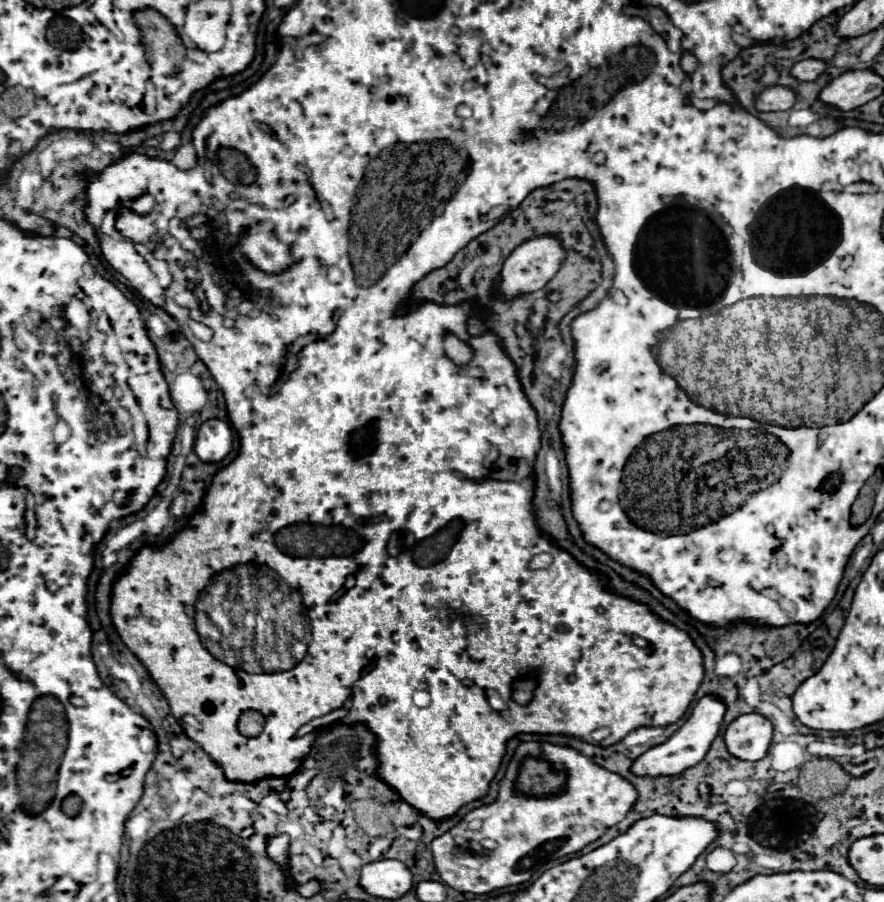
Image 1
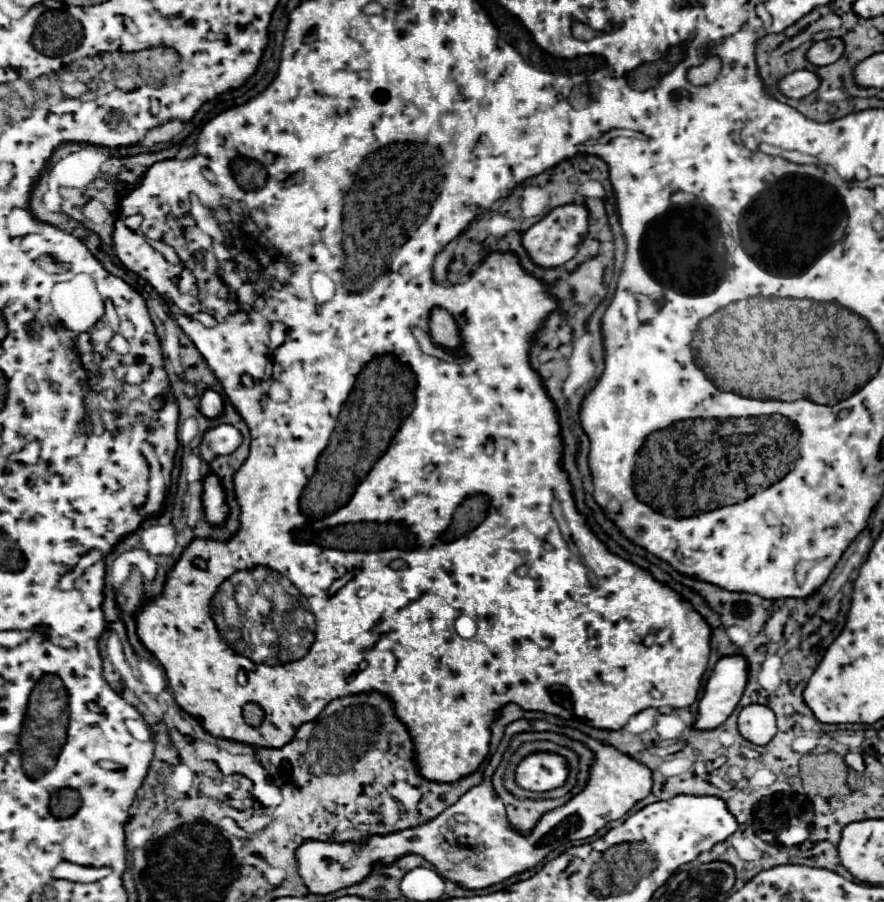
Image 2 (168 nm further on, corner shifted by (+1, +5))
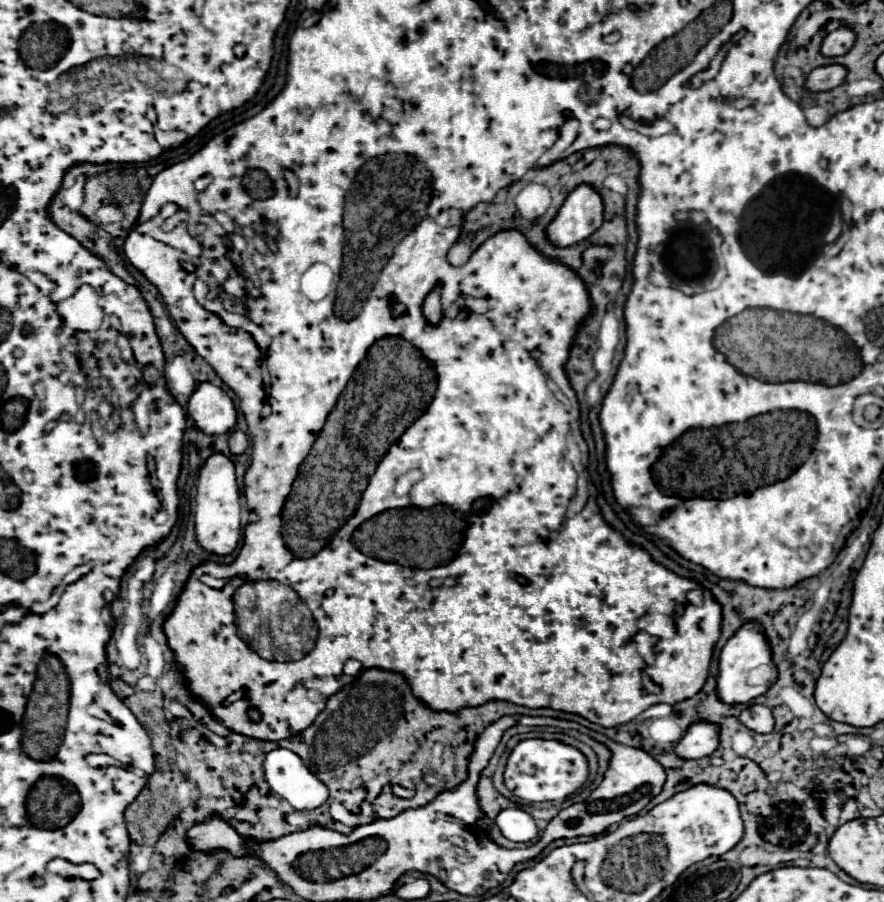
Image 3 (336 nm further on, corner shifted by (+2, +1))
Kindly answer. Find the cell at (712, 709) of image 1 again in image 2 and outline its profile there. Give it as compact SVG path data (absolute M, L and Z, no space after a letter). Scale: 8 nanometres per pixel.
M726 656L718 660L704 686L704 696L698 702L694 720L698 730L714 730L724 724L744 692L746 676L748 664L742 656Z

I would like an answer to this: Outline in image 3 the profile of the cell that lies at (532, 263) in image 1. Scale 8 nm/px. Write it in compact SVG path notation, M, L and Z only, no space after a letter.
M577 186L549 224L549 240L557 246L573 246L589 238L603 224L603 210L603 198L593 186Z

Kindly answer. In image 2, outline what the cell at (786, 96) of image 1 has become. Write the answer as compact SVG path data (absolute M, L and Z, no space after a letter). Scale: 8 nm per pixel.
M798 70L798 72L792 72L788 76L784 76L780 82L778 82L778 88L784 96L788 98L806 98L808 94L812 94L816 88L818 88L820 80L814 72L806 72L806 70Z

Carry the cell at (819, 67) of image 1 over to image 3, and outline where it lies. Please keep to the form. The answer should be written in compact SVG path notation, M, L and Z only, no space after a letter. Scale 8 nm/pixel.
M841 26L835 32L825 36L821 52L825 56L841 56L841 54L845 54L845 52L849 52L853 48L855 40L857 40L855 32L849 26Z

